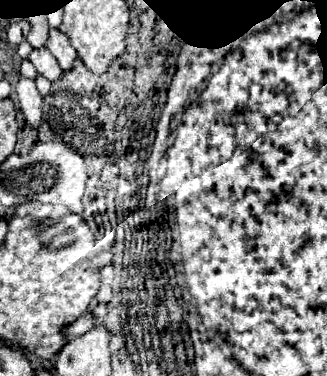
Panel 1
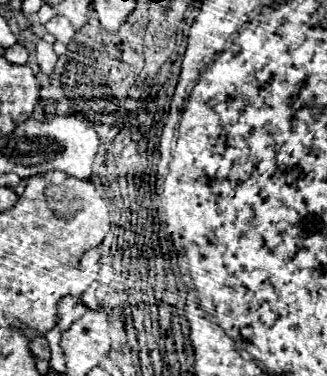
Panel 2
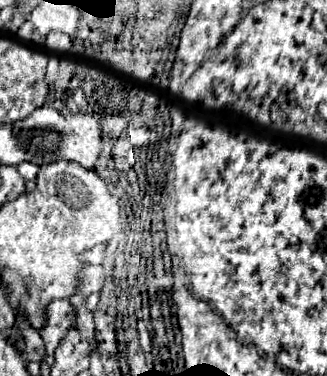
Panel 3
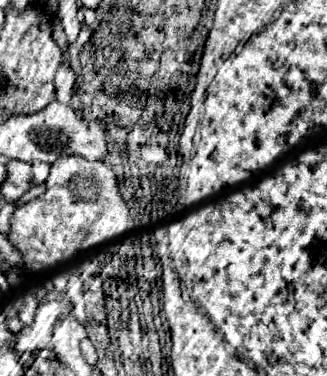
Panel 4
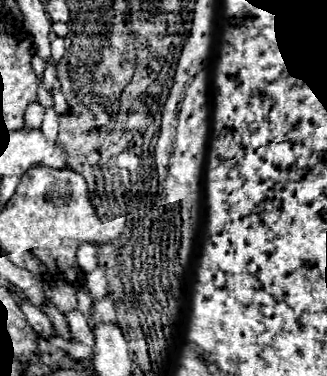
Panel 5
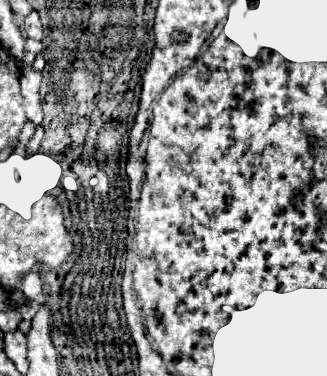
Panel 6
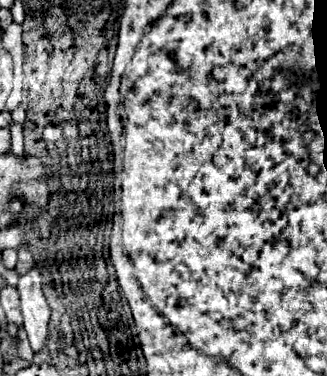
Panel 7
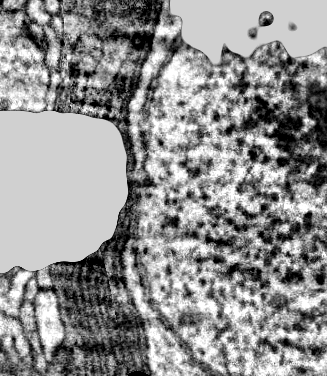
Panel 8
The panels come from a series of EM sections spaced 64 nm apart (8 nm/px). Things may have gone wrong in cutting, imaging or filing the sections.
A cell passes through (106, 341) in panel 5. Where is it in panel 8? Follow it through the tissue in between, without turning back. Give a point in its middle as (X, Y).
(51, 329)

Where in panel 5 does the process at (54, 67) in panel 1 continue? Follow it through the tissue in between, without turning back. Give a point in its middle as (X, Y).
(58, 7)

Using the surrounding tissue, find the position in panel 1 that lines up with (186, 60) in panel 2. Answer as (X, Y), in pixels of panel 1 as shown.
(168, 87)

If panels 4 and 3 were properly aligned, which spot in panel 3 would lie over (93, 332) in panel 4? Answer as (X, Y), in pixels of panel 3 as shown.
(100, 369)

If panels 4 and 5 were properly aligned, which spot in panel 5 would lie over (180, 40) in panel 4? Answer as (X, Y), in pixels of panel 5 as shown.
(162, 53)

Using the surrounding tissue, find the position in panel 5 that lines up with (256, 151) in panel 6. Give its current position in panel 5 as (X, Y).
(246, 128)

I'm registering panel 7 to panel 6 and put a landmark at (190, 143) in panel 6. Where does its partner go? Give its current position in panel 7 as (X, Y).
(175, 92)

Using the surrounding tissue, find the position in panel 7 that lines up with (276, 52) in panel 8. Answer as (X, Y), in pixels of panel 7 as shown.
(242, 33)

